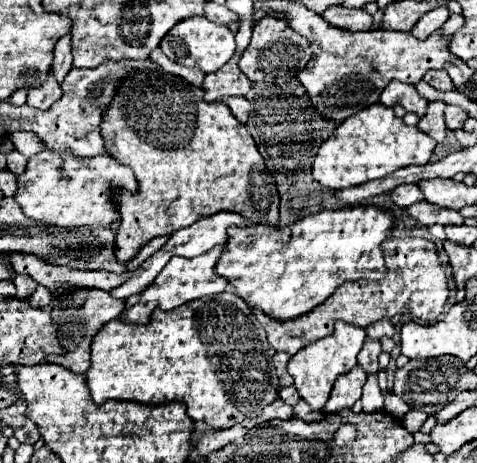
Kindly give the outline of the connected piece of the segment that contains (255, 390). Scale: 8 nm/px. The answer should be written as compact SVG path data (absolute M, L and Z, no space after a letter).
M231 294L225 300L193 300L189 304L183 304L179 308L173 308L173 310L167 310L167 312L155 308L149 324L125 324L119 318L113 318L111 322L107 322L99 330L99 334L95 336L95 340L91 344L91 368L87 370L85 378L87 378L87 386L91 390L91 398L93 398L95 404L103 404L109 398L133 400L133 402L143 402L143 404L185 402L191 420L201 420L211 428L229 428L229 426L233 426L237 422L243 422L245 418L259 416L261 410L277 398L277 386L279 384L277 384L277 374L275 374L275 366L273 366L273 356L275 356L275 350L267 342L267 334L265 334L263 326L257 322L257 318L253 316L253 312L245 304L245 300L241 300L237 294Z

